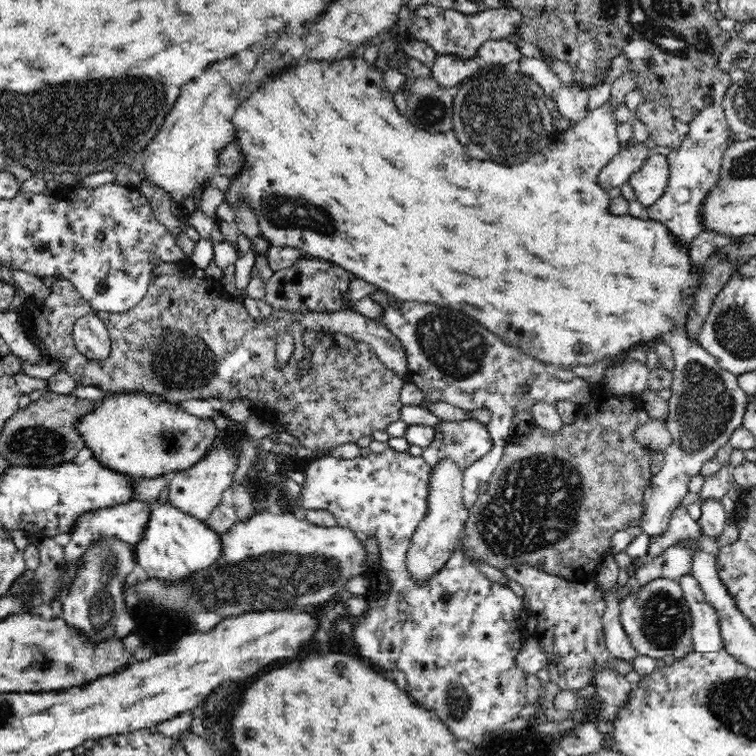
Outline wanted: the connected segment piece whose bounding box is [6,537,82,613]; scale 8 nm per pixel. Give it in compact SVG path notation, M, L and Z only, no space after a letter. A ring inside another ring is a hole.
M42 540L36 544L38 546L40 563L36 570L27 569L23 576L18 578L12 589L8 590L6 595L20 595L28 593L32 590L34 598L28 602L28 610L30 613L34 607L41 604L52 602L55 598L59 598L62 602L65 594L68 592L69 584L76 570L79 569L82 560L75 563L76 568L68 567L66 559L64 559L64 548L58 546L54 540Z

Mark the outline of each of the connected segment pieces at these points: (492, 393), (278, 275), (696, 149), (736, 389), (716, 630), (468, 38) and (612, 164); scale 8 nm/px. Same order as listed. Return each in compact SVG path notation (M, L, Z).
M376 290L368 295L380 304L383 313L374 319L392 331L404 345L408 357L408 375L429 402L445 402L465 411L488 408L491 420L487 424L492 437L492 450L473 462L463 471L464 513L476 504L479 487L488 483L490 475L498 466L507 445L512 417L518 411L532 409L536 402L556 404L558 400L569 400L576 405L590 402L591 383L580 377L565 382L546 372L546 365L523 354L520 349L508 346L493 332L458 310L442 310L424 302L400 301L398 307L388 304L388 294Z
M304 258L298 260L294 266L274 272L273 276L265 280L266 294L264 299L273 310L284 309L297 311L308 309L311 311L340 311L343 300L339 294L345 291L354 277L341 266L325 259Z
M718 103L706 106L688 122L689 134L682 136L681 148L672 149L667 155L669 164L668 184L664 194L653 206L646 206L649 219L668 226L676 241L690 244L704 231L702 227L702 202L720 180L720 168L729 144L729 124L724 109Z
M680 330L676 338L668 338L667 344L672 349L675 368L665 425L673 439L664 452L662 468L653 475L643 495L644 511L640 520L645 539L668 530L672 514L689 492L690 480L700 474L706 460L716 458L716 452L730 442L732 432L742 427L746 406L750 404L749 394L740 388L738 377L721 368L715 357L698 343L698 338L692 339Z
M688 574L681 576L679 583L692 616L693 650L702 654L722 650L720 621L716 610L705 601L698 581Z
M430 3L420 6L412 15L410 28L411 38L422 40L432 47L436 54L456 54L462 59L474 61L478 50L488 40L500 41L509 39L521 29L522 14L518 10L505 5L480 13L464 15L454 10L439 8Z
M636 143L630 148L622 146L620 153L611 158L611 161L599 171L599 186L610 190L615 186L622 186L628 182L630 174L642 168L642 164L652 156L652 150L645 144Z

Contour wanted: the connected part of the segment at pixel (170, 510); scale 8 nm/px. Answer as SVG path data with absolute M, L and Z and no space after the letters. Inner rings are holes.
M159 498L159 502L160 506L156 508L151 504L151 514L143 540L135 545L136 561L146 570L148 576L174 584L184 582L198 570L211 569L216 565L216 560L222 558L224 550L220 535L204 521L172 507L169 498Z

